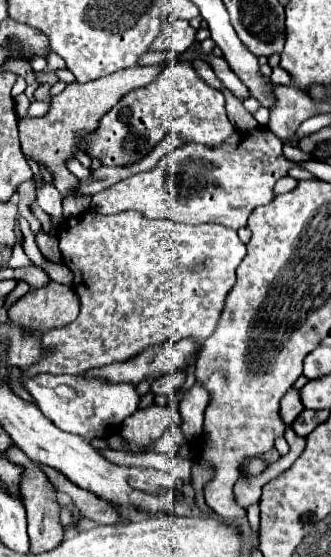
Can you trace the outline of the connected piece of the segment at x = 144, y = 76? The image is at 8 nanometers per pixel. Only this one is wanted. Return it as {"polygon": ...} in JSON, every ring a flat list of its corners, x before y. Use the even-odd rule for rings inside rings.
{"polygon":[[134,66,134,68,124,68,116,74,86,82,86,84,80,84,80,82,68,84,58,96,52,98,46,116,42,116,42,118,22,118,18,122,22,154,26,158,34,160,38,166,42,164,50,174,60,174,60,184,76,184,78,178,66,168,66,162,72,160,78,150,86,152,82,138,86,138,90,132,94,132,98,128,100,118,124,94,150,84,160,74,160,70,164,70,164,66,146,66,146,68]]}

